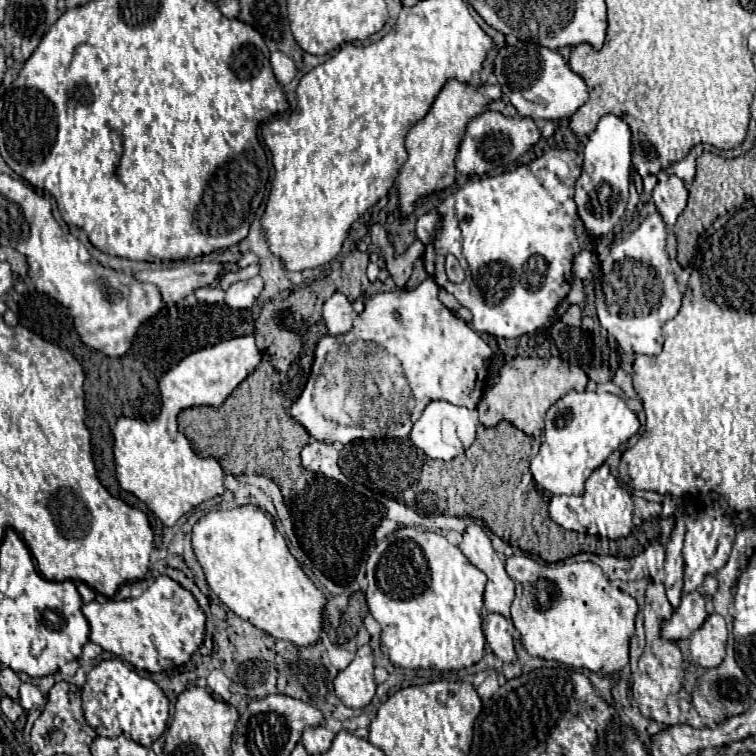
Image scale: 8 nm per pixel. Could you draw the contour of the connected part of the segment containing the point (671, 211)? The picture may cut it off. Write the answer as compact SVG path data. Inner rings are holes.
M666 176L654 186L652 200L662 220L668 224L668 228L672 228L676 218L682 214L686 206L686 198L688 198L688 190L678 176Z

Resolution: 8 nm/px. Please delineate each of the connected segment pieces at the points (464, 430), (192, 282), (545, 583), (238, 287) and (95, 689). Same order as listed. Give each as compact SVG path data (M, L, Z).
M430 402L420 420L414 424L412 432L410 432L410 440L422 448L430 458L438 458L438 460L452 460L460 454L464 454L464 450L474 442L476 438L476 426L478 426L478 412L476 410L468 410L464 406L454 406L448 402Z
M192 262L168 270L140 270L134 274L134 278L158 286L162 300L166 304L174 304L192 294L196 288L214 286L220 274L222 274L222 264Z
M512 554L510 558L506 558L506 572L514 580L514 584L516 584L516 598L514 598L512 608L510 608L512 622L514 622L516 630L520 632L520 642L522 642L522 646L526 648L526 652L530 656L538 656L538 658L544 658L544 660L560 660L560 662L564 662L568 666L586 668L590 672L604 670L606 676L610 676L612 672L622 670L628 664L628 640L634 634L634 618L636 618L636 612L638 612L638 604L636 604L636 600L630 594L624 594L618 588L612 588L608 584L608 578L602 574L602 570L596 564L592 564L592 562L558 562L558 564L546 564L546 566L542 566L542 564L534 562L526 554Z
M254 276L246 282L236 282L226 290L226 304L230 308L250 308L256 302L256 296L262 290L262 278Z
M120 658L104 660L94 666L81 689L84 718L98 736L113 738L124 734L134 742L150 748L168 726L170 704L164 692L150 678L138 676L138 672Z

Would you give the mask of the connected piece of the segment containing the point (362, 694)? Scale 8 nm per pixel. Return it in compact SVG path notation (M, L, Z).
M362 646L354 660L338 672L334 680L336 696L348 706L348 708L366 708L370 700L376 694L376 682L374 682L374 664L372 664L372 648Z

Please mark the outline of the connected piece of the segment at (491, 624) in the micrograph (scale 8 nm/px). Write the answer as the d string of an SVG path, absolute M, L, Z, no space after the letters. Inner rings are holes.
M488 612L482 616L482 630L492 652L506 664L514 662L516 656L514 656L514 642L512 642L512 632L514 632L512 622L500 614Z

